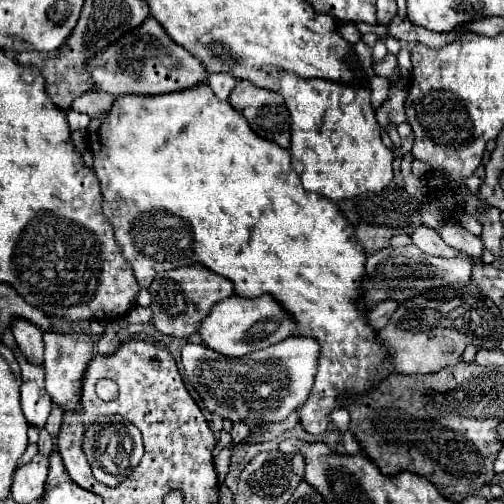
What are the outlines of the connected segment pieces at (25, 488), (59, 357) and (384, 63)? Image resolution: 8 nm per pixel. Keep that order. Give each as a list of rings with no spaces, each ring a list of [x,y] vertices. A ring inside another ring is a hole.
[[[36,455],[28,465],[16,469],[12,479],[12,497],[16,503],[32,503],[44,493],[48,473],[48,457]]]
[[[44,333],[46,343],[46,391],[62,411],[80,409],[80,385],[84,381],[84,367],[94,357],[94,343],[86,335],[62,335],[62,333]]]
[[[388,53],[382,61],[376,63],[376,73],[382,75],[382,77],[390,77],[392,71],[394,71],[394,67],[396,67],[396,55]]]

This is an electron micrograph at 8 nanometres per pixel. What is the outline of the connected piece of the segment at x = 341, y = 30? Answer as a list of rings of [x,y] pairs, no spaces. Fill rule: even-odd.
[[[345,23],[338,27],[338,34],[346,39],[350,44],[355,44],[360,40],[361,33],[358,31],[353,23]]]

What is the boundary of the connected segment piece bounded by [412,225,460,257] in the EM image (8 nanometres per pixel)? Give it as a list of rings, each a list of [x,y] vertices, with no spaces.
[[[418,227],[416,231],[414,231],[414,235],[412,235],[412,243],[416,245],[416,247],[420,247],[424,253],[430,253],[430,255],[440,255],[440,257],[460,257],[460,253],[454,249],[454,247],[450,247],[450,245],[446,245],[444,241],[442,241],[442,237],[434,231],[434,229],[428,229],[428,227]]]

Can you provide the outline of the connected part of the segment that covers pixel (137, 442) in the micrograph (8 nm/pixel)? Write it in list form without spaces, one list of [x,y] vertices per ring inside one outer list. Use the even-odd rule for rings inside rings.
[[[104,417],[104,419],[100,419],[100,423],[94,423],[92,427],[88,427],[82,449],[92,467],[92,475],[96,477],[98,483],[102,483],[106,487],[120,485],[128,477],[128,473],[132,473],[132,469],[136,469],[136,465],[140,463],[140,459],[144,455],[142,439],[138,437],[138,431],[134,429],[134,425],[128,419],[114,419],[114,417]]]

